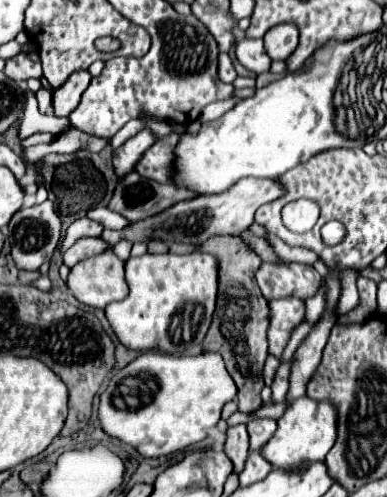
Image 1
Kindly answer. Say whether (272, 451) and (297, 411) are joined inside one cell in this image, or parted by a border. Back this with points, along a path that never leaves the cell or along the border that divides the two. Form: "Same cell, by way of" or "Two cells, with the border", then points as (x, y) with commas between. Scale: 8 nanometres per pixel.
Same cell, by way of (299, 438)

